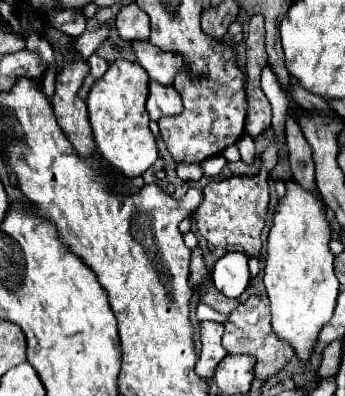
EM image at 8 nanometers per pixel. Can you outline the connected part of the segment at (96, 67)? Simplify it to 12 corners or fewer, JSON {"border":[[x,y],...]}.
{"border":[[97,54],[87,60],[89,74],[79,90],[87,98],[91,84],[107,72],[107,64]]}

